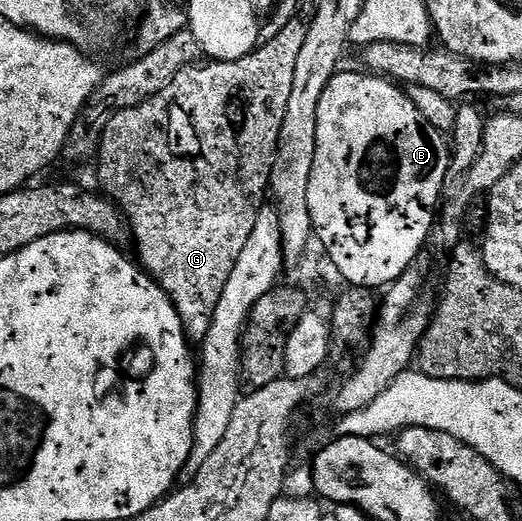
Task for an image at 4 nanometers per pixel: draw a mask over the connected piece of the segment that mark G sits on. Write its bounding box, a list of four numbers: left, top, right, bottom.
[96,17,310,340]

